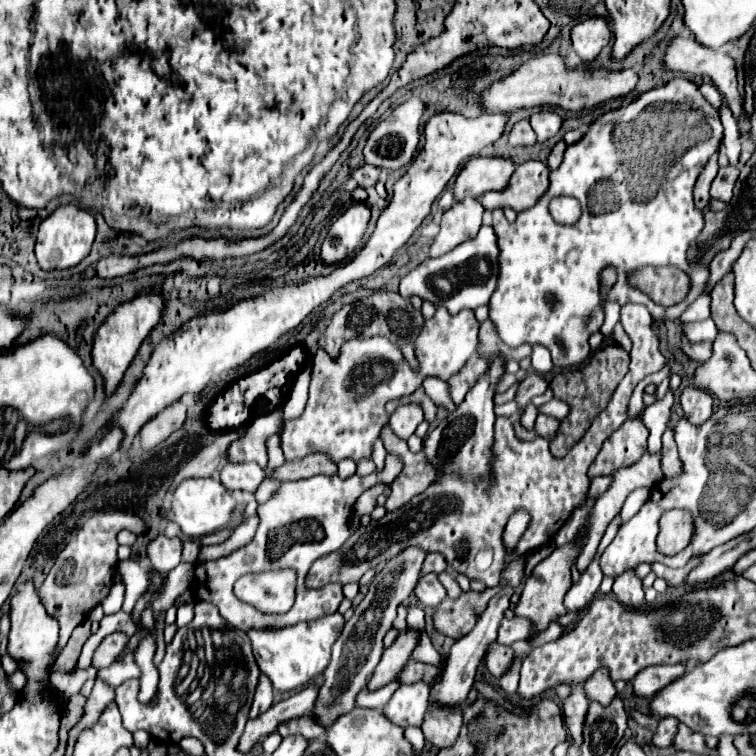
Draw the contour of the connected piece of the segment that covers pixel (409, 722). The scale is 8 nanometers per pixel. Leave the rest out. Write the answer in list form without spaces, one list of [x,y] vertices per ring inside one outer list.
[[[414,682],[414,684],[400,684],[400,688],[394,692],[392,700],[382,710],[390,716],[394,724],[406,726],[420,726],[424,712],[428,708],[428,696],[430,696],[430,684],[426,682]]]

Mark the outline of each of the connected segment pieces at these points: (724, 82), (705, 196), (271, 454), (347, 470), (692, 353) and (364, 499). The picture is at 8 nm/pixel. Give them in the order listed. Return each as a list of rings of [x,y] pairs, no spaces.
[[[686,36],[686,38],[676,38],[666,54],[664,54],[664,64],[666,64],[666,70],[674,70],[674,72],[682,72],[682,74],[690,74],[690,76],[706,76],[714,82],[714,86],[720,90],[720,94],[724,96],[726,104],[738,114],[738,122],[740,122],[740,134],[742,138],[748,138],[746,132],[748,132],[748,120],[746,116],[742,114],[742,98],[740,98],[740,92],[738,92],[738,78],[736,78],[736,62],[732,56],[728,56],[726,52],[722,50],[712,50],[712,48],[706,48],[704,44],[700,44],[694,36]]]
[[[716,152],[714,156],[710,156],[710,160],[708,160],[708,164],[706,164],[706,168],[704,168],[704,172],[698,176],[698,182],[696,182],[696,186],[694,186],[694,200],[696,200],[696,206],[698,206],[700,210],[702,210],[702,208],[708,204],[708,200],[710,200],[708,190],[710,190],[712,180],[716,178],[716,172],[718,172],[718,152]]]
[[[274,434],[268,438],[268,472],[278,470],[284,464],[284,454],[280,452],[280,436]]]
[[[345,458],[338,462],[338,475],[341,479],[346,479],[356,472],[356,464],[351,458]]]
[[[682,338],[682,352],[696,362],[704,362],[704,360],[708,360],[708,356],[712,356],[712,342],[704,340],[704,342],[692,344],[690,340]]]
[[[376,484],[372,488],[368,488],[354,504],[354,510],[358,516],[370,516],[372,510],[376,508],[376,498],[380,494],[386,494],[388,492],[388,484]]]

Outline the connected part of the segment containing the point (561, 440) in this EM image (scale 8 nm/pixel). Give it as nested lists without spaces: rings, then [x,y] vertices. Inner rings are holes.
[[[608,344],[602,350],[592,354],[592,360],[588,362],[588,366],[584,366],[578,372],[558,372],[554,374],[554,378],[550,380],[550,388],[558,390],[560,388],[560,400],[566,400],[570,404],[570,414],[568,418],[562,422],[558,434],[554,440],[550,440],[550,452],[556,458],[562,458],[570,452],[570,448],[574,444],[580,442],[580,438],[586,434],[588,424],[592,424],[592,420],[606,408],[606,404],[612,398],[614,388],[620,384],[620,380],[624,378],[624,374],[628,372],[628,364],[630,364],[630,356],[628,352],[624,352],[624,348],[616,346],[616,344]]]

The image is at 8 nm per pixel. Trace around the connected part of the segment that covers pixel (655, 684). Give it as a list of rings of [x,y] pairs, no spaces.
[[[680,662],[680,664],[662,664],[662,666],[648,666],[648,668],[640,670],[640,674],[632,680],[634,692],[638,696],[650,698],[650,696],[658,694],[664,686],[672,684],[674,680],[678,680],[686,670],[688,670],[688,664],[686,662]]]

